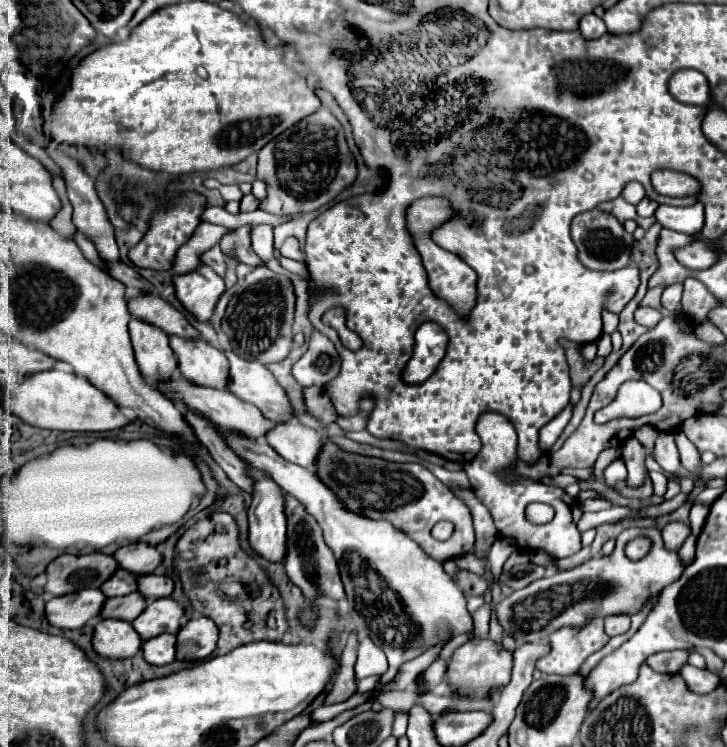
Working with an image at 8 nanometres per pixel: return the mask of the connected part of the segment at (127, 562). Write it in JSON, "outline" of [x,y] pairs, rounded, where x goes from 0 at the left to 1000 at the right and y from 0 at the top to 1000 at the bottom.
{"outline":[[[190,724],[173,732],[165,732],[157,740],[157,748],[165,762],[173,762],[187,770],[201,770],[201,767],[209,767],[220,756],[223,743],[215,738],[215,732],[201,730],[198,724]]]}

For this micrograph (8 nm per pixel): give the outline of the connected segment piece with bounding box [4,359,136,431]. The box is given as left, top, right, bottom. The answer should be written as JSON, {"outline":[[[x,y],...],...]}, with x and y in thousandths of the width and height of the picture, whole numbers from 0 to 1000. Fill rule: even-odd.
{"outline":[[[77,481],[74,497],[50,499],[28,515],[8,518],[6,542],[39,569],[74,577],[157,577],[187,561],[182,550],[160,542],[154,531],[143,529],[121,507],[105,502],[99,489],[83,481]]]}

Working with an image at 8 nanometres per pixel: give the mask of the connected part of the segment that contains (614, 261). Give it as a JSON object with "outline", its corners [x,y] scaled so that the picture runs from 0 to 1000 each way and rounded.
{"outline":[[[825,280],[803,282],[787,293],[787,323],[795,333],[795,347],[806,360],[847,363],[867,352],[867,325],[858,323],[858,304],[847,296],[847,290]]]}

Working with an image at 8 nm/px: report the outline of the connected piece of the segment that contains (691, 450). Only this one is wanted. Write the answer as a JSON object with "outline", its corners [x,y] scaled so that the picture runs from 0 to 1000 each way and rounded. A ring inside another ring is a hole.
{"outline":[[[930,577],[927,580],[927,588],[930,588],[930,598],[935,604],[935,617],[938,617],[938,625],[944,631],[960,631],[966,625],[966,617],[963,617],[963,609],[957,604],[957,598],[946,590],[946,585],[938,580],[938,577]]]}

